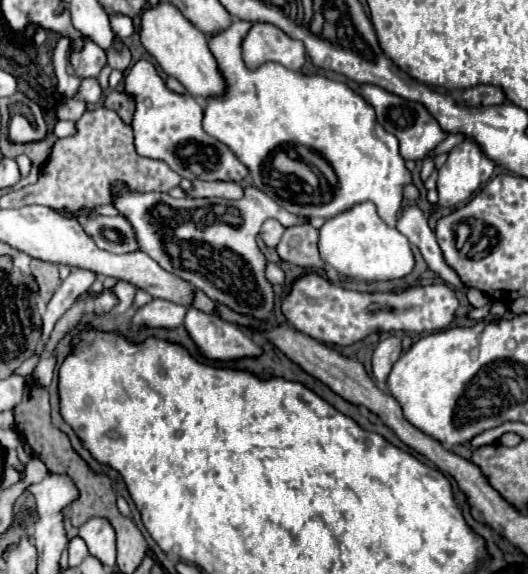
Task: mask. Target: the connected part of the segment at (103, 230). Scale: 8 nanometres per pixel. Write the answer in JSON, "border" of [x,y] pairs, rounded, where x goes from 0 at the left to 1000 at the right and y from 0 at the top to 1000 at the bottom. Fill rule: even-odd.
{"border":[[[231,376],[155,380],[155,397],[178,418],[178,425],[201,439],[235,443],[261,436],[254,401]]]}

